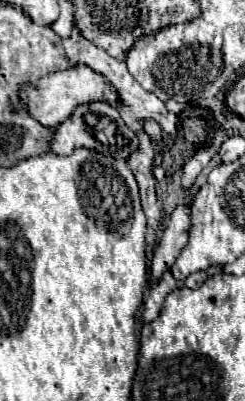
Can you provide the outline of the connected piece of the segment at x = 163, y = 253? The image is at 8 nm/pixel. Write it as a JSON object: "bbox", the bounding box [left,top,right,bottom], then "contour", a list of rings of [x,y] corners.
{"bbox":[151,203,191,283],"contour":[[[181,203],[169,215],[169,225],[163,231],[163,237],[155,249],[155,255],[151,261],[153,283],[157,283],[161,275],[167,269],[171,269],[171,265],[175,263],[177,255],[189,241],[189,227],[191,227],[191,207],[189,203]]]}

